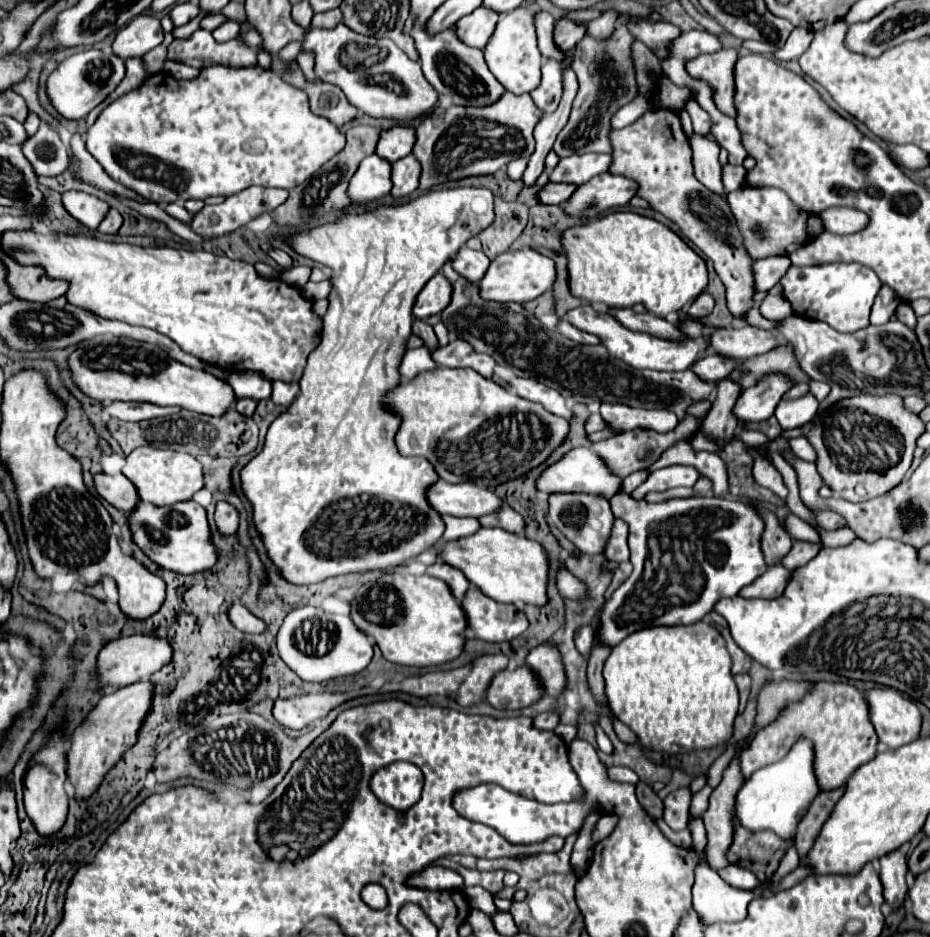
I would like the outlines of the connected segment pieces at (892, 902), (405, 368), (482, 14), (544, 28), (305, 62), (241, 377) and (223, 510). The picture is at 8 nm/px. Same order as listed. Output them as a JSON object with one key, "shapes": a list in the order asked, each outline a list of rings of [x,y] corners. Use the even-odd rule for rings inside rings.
{"shapes":[[[[896,849],[880,859],[880,879],[884,883],[884,899],[892,909],[898,909],[908,893],[906,885],[906,855]]],[[[420,347],[420,349],[408,349],[400,367],[402,367],[402,381],[410,381],[418,377],[422,371],[436,369],[438,365],[432,359],[432,351],[428,347]]],[[[478,7],[478,11],[472,11],[456,23],[456,37],[468,47],[482,49],[488,43],[496,23],[498,15],[494,11]]],[[[538,11],[538,15],[534,17],[536,23],[536,37],[538,37],[538,47],[542,51],[544,57],[552,57],[552,59],[564,59],[564,55],[560,51],[554,51],[554,43],[552,43],[552,31],[554,31],[554,17],[546,11]]],[[[302,51],[300,55],[298,55],[298,65],[302,67],[302,71],[304,71],[304,75],[310,75],[310,73],[314,73],[314,55],[310,53],[310,51]]],[[[250,371],[230,373],[228,383],[232,385],[236,397],[252,397],[260,401],[270,397],[272,393],[272,383],[266,381],[266,377],[260,377],[258,373],[250,373]]],[[[218,501],[216,505],[216,513],[214,513],[214,519],[216,519],[216,525],[218,529],[228,535],[228,533],[234,533],[238,529],[238,511],[228,503],[228,501]]]]}

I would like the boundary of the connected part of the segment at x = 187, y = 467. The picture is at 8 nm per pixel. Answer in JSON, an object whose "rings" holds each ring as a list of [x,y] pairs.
{"rings":[[[138,447],[126,457],[122,473],[136,485],[140,499],[154,505],[174,505],[178,501],[190,501],[192,495],[204,487],[202,463],[188,453],[171,449],[162,451],[154,447]]]}

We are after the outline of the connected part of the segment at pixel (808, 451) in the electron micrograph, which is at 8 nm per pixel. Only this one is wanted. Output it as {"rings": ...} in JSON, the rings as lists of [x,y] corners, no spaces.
{"rings":[[[794,437],[794,439],[790,439],[790,447],[792,447],[792,451],[794,451],[794,455],[798,459],[810,461],[810,463],[816,461],[816,451],[814,451],[814,447],[810,447],[810,441],[806,437]]]}

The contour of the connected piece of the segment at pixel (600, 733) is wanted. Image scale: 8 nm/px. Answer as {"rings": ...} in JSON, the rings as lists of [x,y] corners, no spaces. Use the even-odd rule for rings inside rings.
{"rings":[[[598,723],[595,724],[595,731],[598,749],[607,754],[612,753],[614,751],[614,746]]]}

